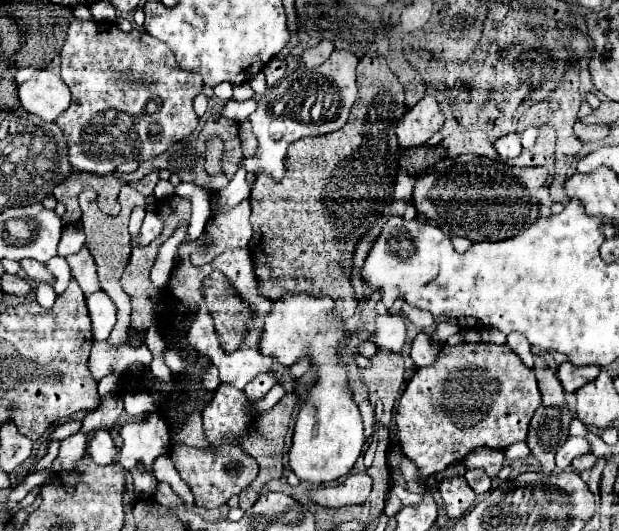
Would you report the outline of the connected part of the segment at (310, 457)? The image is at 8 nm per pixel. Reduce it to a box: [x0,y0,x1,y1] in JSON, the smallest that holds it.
[261,294,363,486]

